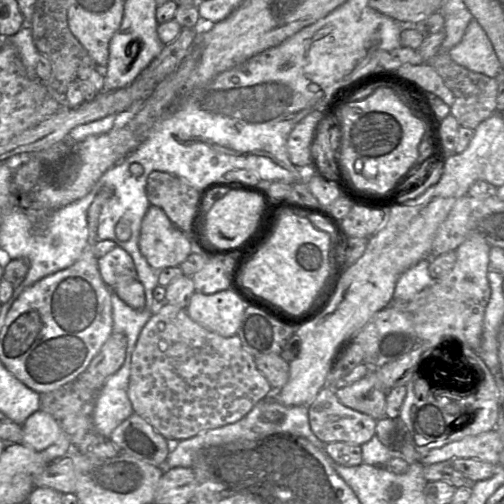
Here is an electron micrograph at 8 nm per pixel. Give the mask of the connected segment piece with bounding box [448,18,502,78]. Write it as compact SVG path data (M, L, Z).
M473 18L460 42L452 47L448 54L458 65L491 78L495 78L502 71L491 41Z

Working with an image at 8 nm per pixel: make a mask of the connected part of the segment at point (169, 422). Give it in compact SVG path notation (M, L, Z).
M166 302L156 307L132 353L128 397L133 411L171 443L237 422L273 392L268 380L257 369L254 357L243 349L237 335L220 336L192 320L186 309Z

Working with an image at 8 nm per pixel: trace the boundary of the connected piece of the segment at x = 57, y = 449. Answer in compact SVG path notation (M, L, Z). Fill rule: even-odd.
M38 410L30 415L23 423L22 443L39 453L47 462L58 460L73 450L67 434L60 428L50 414L42 410Z

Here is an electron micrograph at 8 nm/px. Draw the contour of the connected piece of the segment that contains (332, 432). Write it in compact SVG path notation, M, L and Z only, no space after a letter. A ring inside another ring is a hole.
M323 387L308 407L309 423L325 444L344 442L363 445L376 434L377 420L344 406L333 387Z

